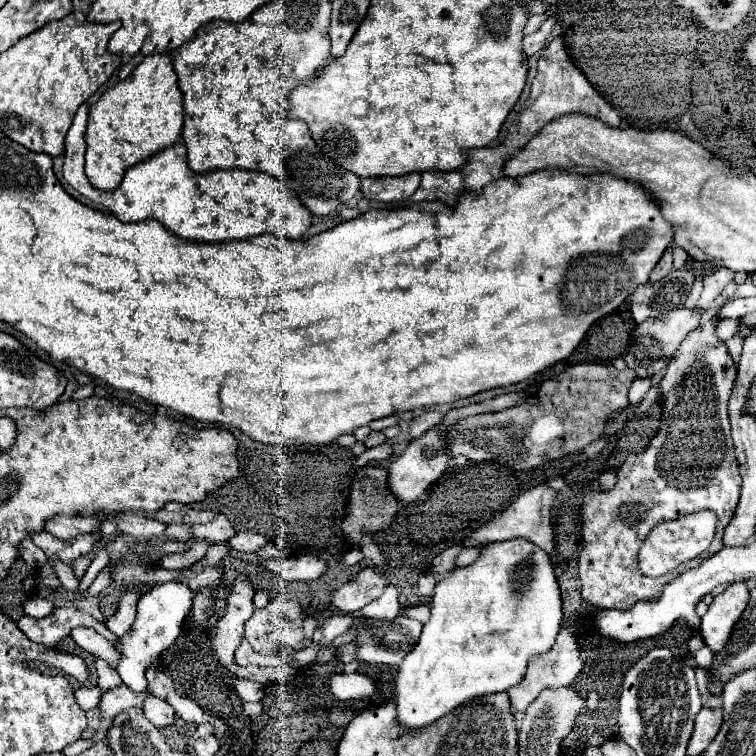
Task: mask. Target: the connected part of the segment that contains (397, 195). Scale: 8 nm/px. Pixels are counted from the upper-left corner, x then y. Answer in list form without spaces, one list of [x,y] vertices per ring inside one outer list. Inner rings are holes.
[[[413,172],[409,176],[363,178],[361,190],[363,196],[369,200],[399,202],[399,200],[407,200],[419,188],[419,182],[421,182],[419,172]]]

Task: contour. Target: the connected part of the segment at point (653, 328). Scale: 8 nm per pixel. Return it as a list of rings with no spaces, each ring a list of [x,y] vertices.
[[[677,308],[673,312],[667,312],[665,316],[659,318],[649,318],[643,324],[637,326],[637,330],[633,332],[633,340],[629,344],[629,350],[625,354],[625,362],[629,368],[633,368],[637,372],[637,376],[641,378],[651,378],[655,368],[653,368],[653,358],[655,356],[673,356],[673,352],[679,348],[679,344],[683,342],[683,338],[697,328],[701,322],[701,312],[699,310],[689,310],[689,308]]]

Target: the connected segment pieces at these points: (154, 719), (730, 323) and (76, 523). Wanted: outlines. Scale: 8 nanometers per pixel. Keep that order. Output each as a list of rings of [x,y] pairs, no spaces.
[[[147,696],[147,698],[143,700],[143,706],[141,706],[141,708],[143,708],[145,718],[147,718],[153,726],[165,728],[165,726],[173,724],[175,710],[173,710],[165,700],[161,700],[161,698],[157,698],[157,696]]]
[[[725,318],[725,320],[721,320],[719,322],[719,338],[725,342],[725,340],[729,340],[731,336],[735,336],[735,332],[737,332],[737,328],[739,328],[739,322],[737,320],[729,320],[729,318]]]
[[[53,516],[53,520],[45,522],[45,530],[61,540],[73,540],[79,534],[95,532],[99,528],[101,522],[89,516]]]

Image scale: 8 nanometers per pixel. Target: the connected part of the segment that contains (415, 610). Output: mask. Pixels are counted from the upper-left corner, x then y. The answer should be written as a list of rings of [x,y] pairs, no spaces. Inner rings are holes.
[[[411,606],[411,608],[403,608],[401,614],[413,618],[413,620],[419,620],[421,624],[425,624],[429,620],[429,606]]]

